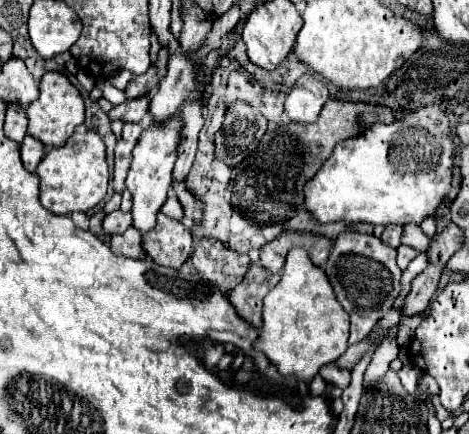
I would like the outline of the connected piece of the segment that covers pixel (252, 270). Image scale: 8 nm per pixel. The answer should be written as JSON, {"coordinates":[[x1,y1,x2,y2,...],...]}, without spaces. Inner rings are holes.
{"coordinates":[[261,264,259,266,249,266,247,274,243,276,241,284,229,294,231,304,235,310,251,322,253,328,261,328,261,308,263,308,263,298,265,294,279,282,281,274,265,270]]}

